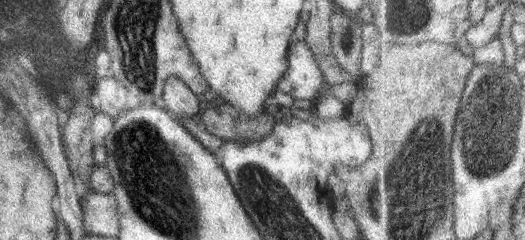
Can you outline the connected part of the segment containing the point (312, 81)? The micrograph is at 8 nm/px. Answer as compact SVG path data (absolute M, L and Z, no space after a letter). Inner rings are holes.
M291 40L286 59L284 75L276 82L276 88L293 98L314 102L321 96L325 85L321 69L317 66L309 46L304 40Z

